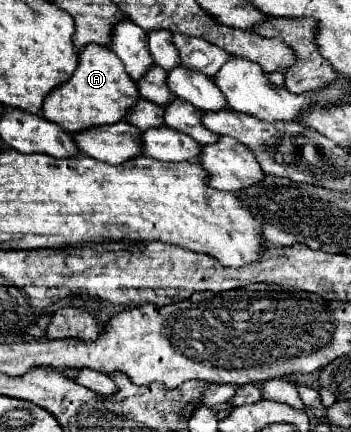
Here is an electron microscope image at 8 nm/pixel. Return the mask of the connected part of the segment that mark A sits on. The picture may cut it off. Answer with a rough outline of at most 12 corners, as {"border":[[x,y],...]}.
{"border":[[80,52],[42,116],[68,134],[126,120],[140,92],[116,54]]}

